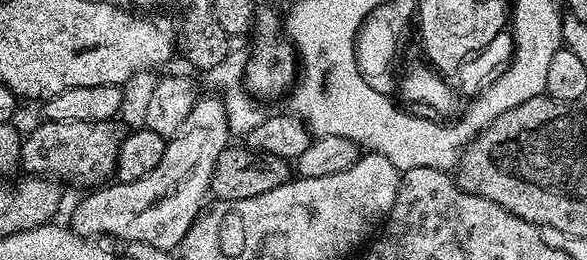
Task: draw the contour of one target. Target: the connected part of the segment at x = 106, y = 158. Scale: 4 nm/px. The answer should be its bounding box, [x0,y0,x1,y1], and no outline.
[19,120,125,188]

